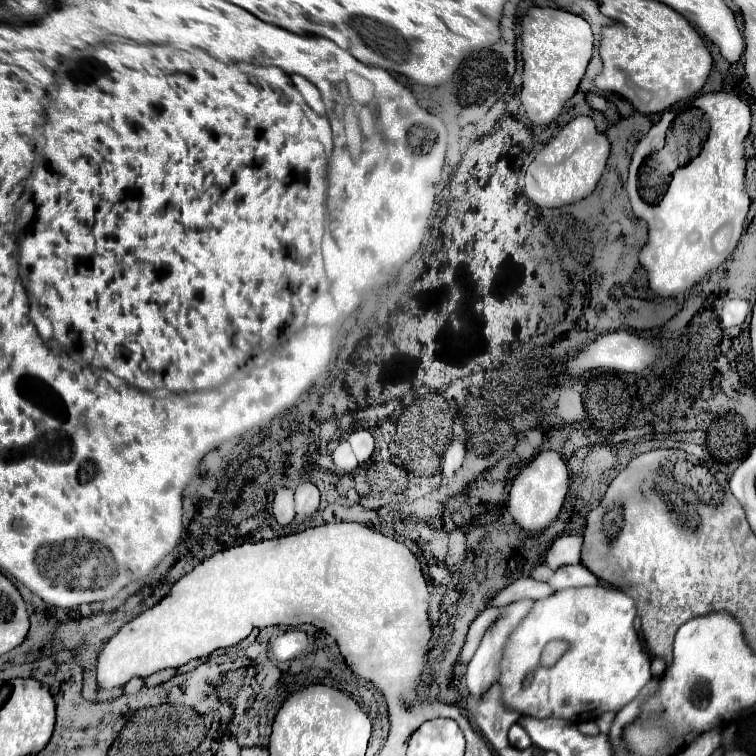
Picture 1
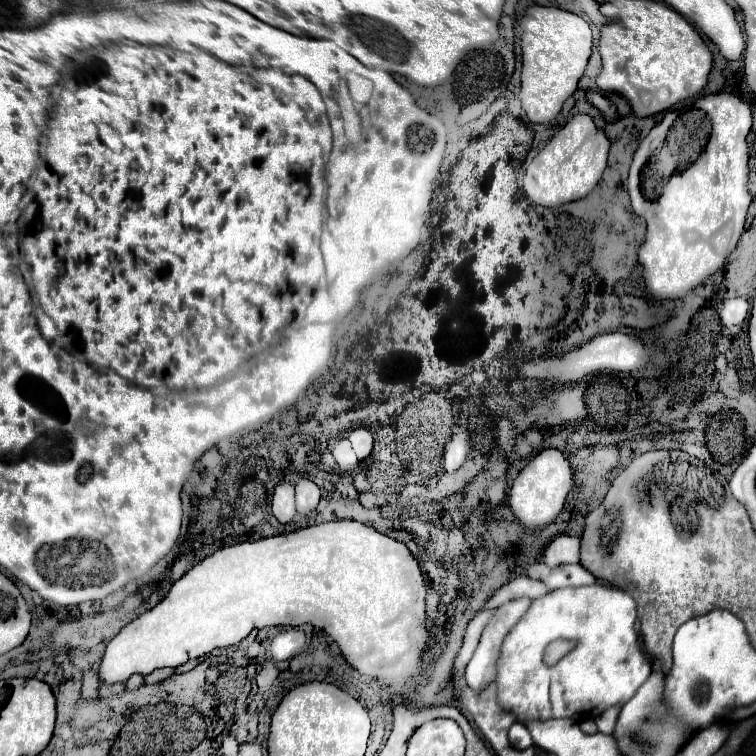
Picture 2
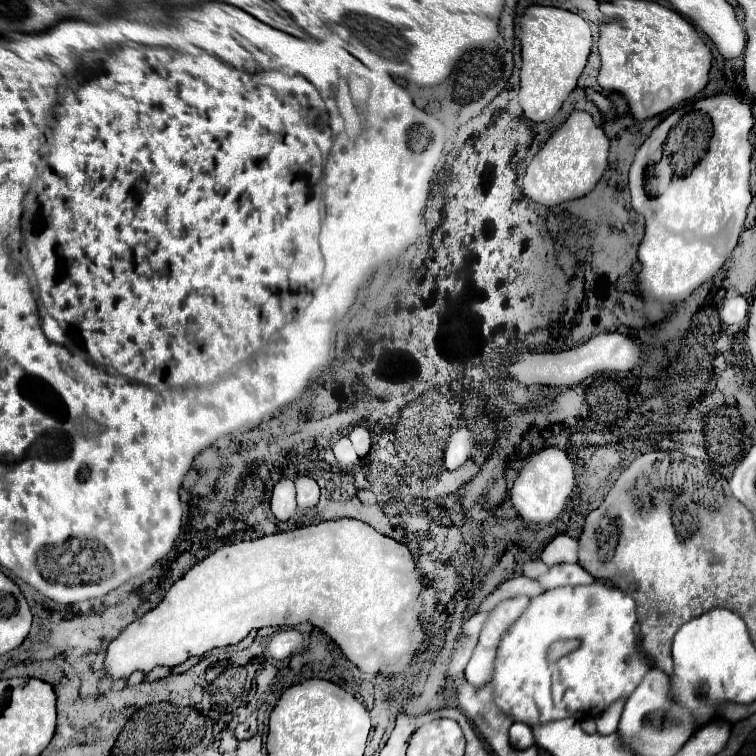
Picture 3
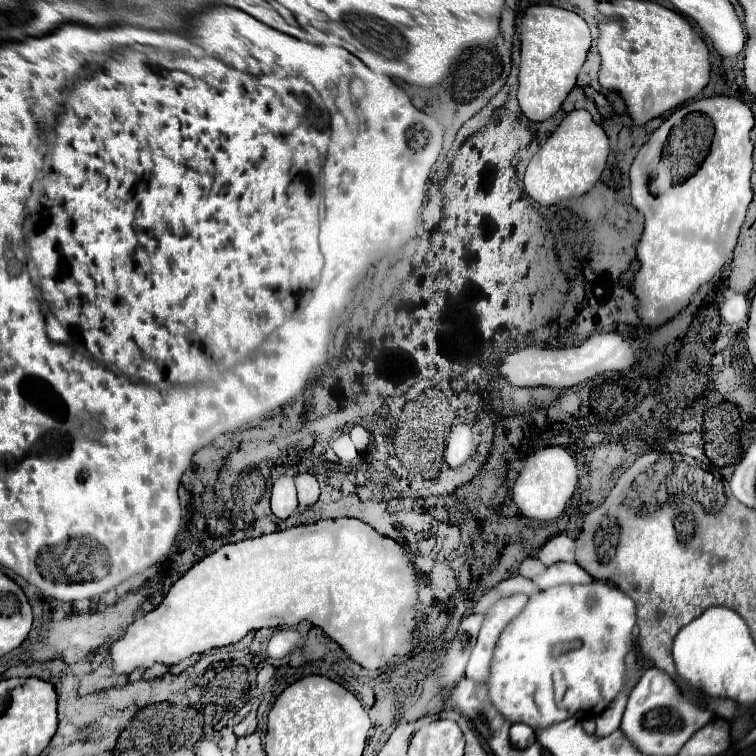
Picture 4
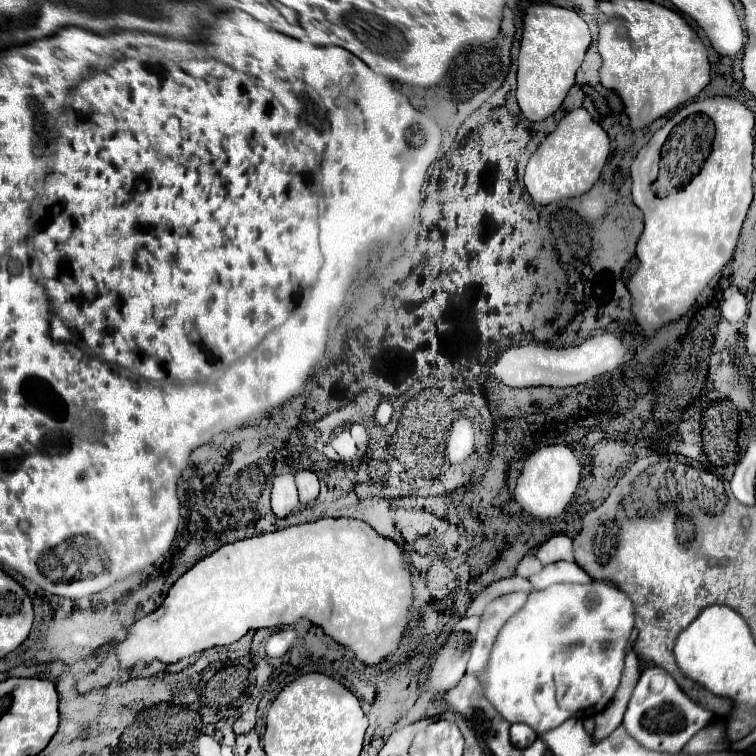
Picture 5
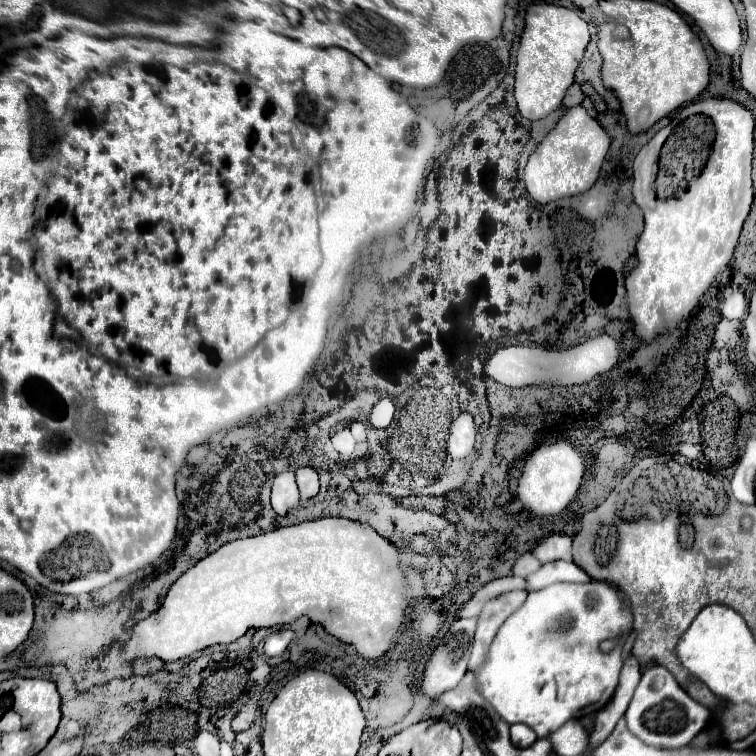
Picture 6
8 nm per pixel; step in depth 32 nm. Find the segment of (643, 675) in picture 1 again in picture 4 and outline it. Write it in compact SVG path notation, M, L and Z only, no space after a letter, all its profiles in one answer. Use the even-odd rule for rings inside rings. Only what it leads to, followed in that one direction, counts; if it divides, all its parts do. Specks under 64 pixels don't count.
M594 580L592 584L584 586L564 584L532 594L524 610L502 630L498 638L492 656L490 674L486 678L488 696L492 704L510 722L524 722L534 730L558 724L570 716L576 716L578 720L596 718L624 686L630 688L636 686L636 682L644 672L644 666L638 666L636 674L628 678L624 664L626 654L632 650L634 622L636 622L636 610L632 598L626 596L616 586L610 586L608 582ZM564 642L580 642L580 646L564 654L552 656L550 650L554 650L554 644L564 644Z

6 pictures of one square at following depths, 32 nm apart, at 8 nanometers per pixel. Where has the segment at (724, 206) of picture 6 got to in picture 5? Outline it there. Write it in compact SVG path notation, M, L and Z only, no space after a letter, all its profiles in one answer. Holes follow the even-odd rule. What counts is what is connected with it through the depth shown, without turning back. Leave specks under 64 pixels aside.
M716 96L716 98L706 98L706 100L696 100L690 102L684 112L704 112L714 120L716 126L716 138L712 142L712 152L708 160L704 162L700 174L684 186L680 192L672 192L666 198L658 196L648 196L642 190L642 180L638 178L634 184L634 202L636 206L644 212L644 232L638 240L636 246L636 258L640 260L636 272L628 278L626 288L632 298L632 314L636 318L638 330L644 338L652 338L654 332L658 332L664 326L674 324L680 320L694 304L708 282L730 262L732 252L738 242L738 234L742 228L742 222L746 218L746 212L752 202L752 150L754 150L754 140L752 140L752 130L754 130L754 114L738 100L726 98L726 96ZM632 278L648 280L652 284L632 284Z

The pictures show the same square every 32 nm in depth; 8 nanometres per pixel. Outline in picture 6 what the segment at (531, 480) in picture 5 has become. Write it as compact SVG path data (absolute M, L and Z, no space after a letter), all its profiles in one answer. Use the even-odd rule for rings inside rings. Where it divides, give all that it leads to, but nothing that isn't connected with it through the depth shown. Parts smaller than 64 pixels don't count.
M556 442L548 446L544 444L538 450L534 450L526 460L522 476L518 480L516 496L530 512L538 516L556 516L574 500L576 492L580 490L584 472L586 472L584 456L570 442Z

